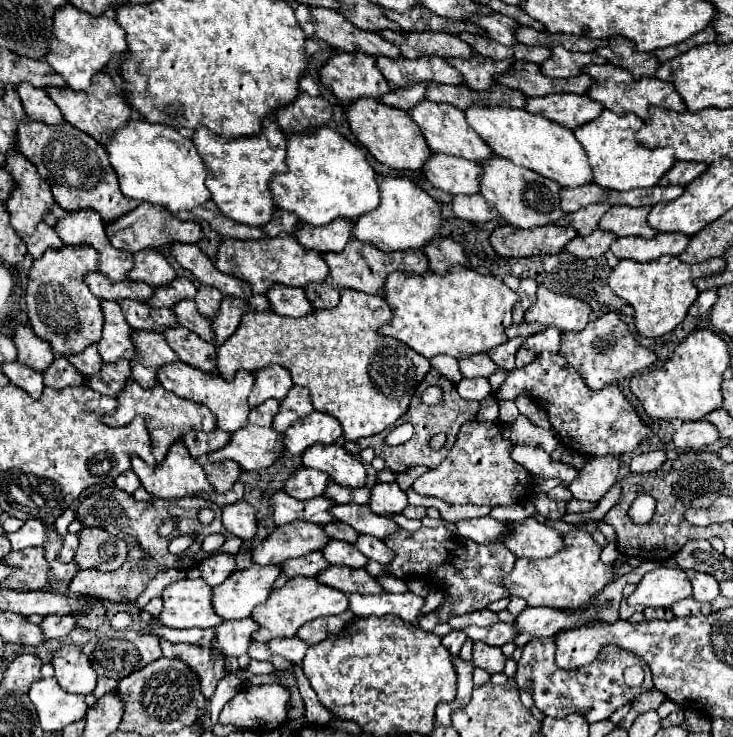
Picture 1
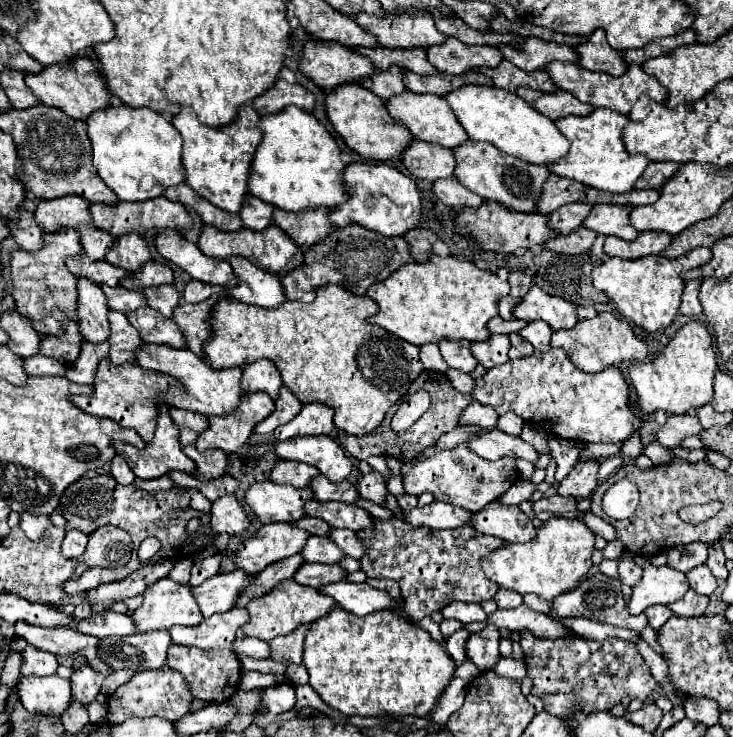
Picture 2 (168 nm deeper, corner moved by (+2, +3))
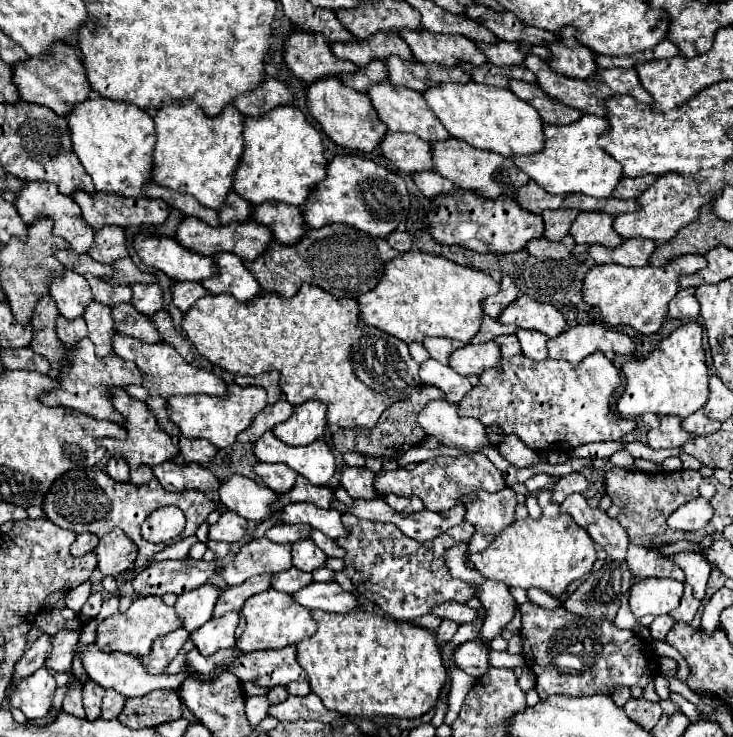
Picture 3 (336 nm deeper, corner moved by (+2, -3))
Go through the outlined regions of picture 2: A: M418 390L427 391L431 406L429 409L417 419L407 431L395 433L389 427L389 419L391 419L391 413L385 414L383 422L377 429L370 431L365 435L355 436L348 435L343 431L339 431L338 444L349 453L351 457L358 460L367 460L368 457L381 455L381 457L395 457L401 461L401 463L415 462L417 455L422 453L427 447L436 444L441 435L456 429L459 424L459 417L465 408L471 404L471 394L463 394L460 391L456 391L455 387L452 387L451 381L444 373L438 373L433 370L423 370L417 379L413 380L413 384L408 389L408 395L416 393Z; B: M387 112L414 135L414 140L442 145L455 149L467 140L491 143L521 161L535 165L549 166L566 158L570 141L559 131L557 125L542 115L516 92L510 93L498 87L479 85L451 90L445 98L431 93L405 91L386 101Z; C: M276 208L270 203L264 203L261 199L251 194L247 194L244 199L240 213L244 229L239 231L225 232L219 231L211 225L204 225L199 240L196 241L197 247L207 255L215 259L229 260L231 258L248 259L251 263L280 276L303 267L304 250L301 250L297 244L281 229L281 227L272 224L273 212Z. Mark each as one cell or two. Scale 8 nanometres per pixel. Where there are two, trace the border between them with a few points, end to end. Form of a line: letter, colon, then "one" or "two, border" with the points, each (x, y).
A: one
B: two, border (444, 98), (457, 119), (468, 139)
C: two, border (271, 224), (269, 223), (261, 230), (244, 228)

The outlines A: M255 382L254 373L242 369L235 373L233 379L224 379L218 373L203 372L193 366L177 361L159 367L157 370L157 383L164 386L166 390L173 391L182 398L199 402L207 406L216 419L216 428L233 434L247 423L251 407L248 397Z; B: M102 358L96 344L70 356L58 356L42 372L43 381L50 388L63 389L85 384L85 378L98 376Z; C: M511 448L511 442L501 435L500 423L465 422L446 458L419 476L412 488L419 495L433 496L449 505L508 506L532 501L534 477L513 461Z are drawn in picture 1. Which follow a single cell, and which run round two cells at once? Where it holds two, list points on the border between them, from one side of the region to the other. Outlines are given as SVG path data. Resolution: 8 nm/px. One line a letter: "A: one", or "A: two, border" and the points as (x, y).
A: one
B: two, border (66, 357), (75, 368), (84, 378)
C: one

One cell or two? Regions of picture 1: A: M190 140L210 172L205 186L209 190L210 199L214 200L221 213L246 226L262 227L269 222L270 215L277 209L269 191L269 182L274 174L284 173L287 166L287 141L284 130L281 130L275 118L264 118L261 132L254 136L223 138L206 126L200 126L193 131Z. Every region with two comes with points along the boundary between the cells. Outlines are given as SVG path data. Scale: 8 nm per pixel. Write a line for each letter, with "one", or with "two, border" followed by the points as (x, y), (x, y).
A: one

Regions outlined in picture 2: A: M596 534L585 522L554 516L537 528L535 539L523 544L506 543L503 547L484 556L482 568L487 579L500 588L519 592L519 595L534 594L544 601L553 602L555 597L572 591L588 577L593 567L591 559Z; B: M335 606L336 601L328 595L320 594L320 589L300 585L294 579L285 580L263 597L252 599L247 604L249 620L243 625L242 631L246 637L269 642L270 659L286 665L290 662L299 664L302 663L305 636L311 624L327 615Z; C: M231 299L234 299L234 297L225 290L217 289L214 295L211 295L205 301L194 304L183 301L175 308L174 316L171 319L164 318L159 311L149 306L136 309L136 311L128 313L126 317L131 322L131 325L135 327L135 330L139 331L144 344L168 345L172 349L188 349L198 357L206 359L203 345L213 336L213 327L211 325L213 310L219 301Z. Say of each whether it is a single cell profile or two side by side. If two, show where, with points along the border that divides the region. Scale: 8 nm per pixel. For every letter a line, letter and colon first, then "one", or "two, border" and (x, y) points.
A: one
B: two, border (310, 624), (304, 622), (296, 626), (288, 634), (278, 635), (267, 641)
C: two, border (172, 318), (173, 322), (182, 332), (188, 348)

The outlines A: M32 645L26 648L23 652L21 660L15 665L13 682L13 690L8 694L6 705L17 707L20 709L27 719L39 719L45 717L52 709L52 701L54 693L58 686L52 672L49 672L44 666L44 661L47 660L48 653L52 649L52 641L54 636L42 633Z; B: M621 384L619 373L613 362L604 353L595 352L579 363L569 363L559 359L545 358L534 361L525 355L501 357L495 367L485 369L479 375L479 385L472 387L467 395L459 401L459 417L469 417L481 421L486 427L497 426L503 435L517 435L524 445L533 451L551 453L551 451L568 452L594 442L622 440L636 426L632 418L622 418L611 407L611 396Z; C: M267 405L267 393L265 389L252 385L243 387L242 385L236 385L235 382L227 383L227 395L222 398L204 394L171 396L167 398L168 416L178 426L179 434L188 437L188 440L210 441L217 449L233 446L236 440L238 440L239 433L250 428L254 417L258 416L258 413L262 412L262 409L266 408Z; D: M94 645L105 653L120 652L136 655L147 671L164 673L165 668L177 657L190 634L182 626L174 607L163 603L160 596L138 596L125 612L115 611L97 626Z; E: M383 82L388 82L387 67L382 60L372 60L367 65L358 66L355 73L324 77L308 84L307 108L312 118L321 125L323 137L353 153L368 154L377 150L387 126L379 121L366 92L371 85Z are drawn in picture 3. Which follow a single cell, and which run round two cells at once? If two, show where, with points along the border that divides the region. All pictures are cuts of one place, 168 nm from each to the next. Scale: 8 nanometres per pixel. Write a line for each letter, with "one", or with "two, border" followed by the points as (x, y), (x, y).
A: two, border (43, 666), (28, 674), (13, 683)
B: one
C: one
D: two, border (181, 626), (160, 636), (151, 645), (149, 652), (139, 657)
E: two, border (338, 77), (343, 84), (365, 93)

